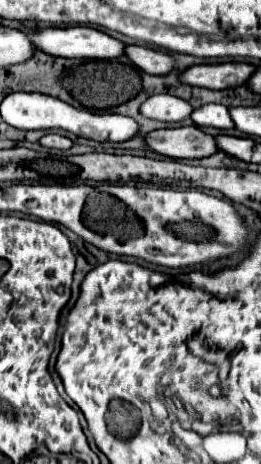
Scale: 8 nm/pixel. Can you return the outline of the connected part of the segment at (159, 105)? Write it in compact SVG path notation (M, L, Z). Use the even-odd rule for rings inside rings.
M155 94L141 104L141 114L161 122L181 122L193 112L191 104L171 94Z

